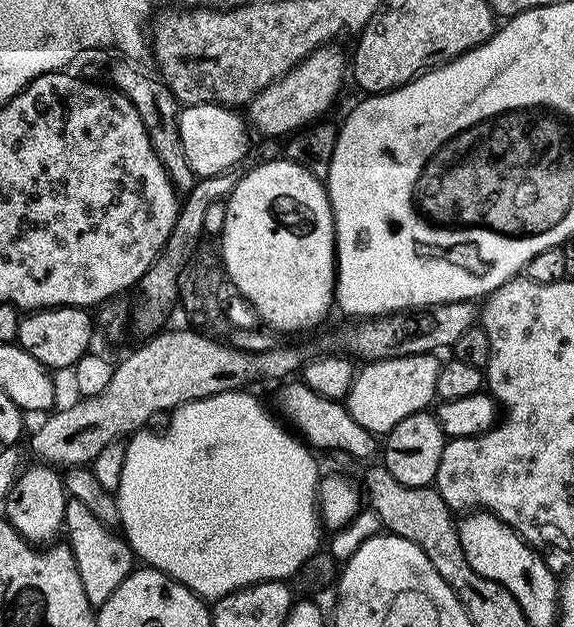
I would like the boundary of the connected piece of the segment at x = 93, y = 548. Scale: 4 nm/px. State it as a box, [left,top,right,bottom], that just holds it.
[63,499,135,607]

